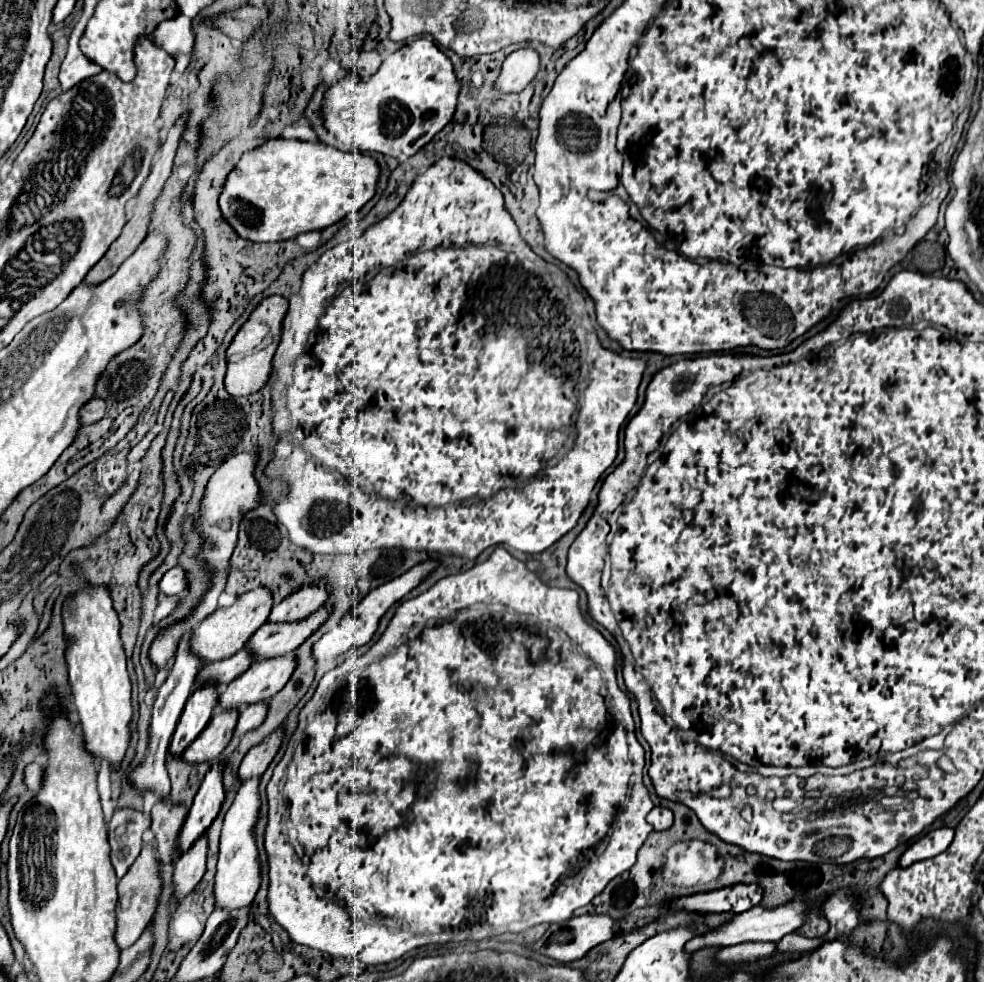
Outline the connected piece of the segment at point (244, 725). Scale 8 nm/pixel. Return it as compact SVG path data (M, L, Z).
M266 702L264 704L252 704L248 708L242 708L240 710L240 716L238 716L238 722L236 722L236 730L234 734L236 736L244 736L246 732L254 730L256 726L260 726L264 722L264 716L266 716Z

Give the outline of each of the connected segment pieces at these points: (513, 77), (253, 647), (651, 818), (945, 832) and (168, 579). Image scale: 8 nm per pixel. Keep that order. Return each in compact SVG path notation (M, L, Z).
M532 48L514 50L512 54L506 56L500 76L494 82L494 90L504 94L522 92L530 84L530 80L536 76L538 68L540 68L540 60L536 50Z
M318 608L310 618L292 624L264 624L250 636L246 648L254 658L272 658L294 652L328 616L330 608Z
M654 806L646 820L654 826L654 830L668 830L672 826L672 810L668 808L660 808L660 806Z
M938 828L938 830L932 830L928 834L924 834L922 838L918 838L900 858L900 866L910 866L918 860L924 860L924 858L932 858L940 852L944 852L950 842L954 838L954 830L952 828Z
M172 568L168 570L162 580L158 582L158 588L162 594L166 596L174 596L186 590L186 578L184 578L184 570L182 568Z

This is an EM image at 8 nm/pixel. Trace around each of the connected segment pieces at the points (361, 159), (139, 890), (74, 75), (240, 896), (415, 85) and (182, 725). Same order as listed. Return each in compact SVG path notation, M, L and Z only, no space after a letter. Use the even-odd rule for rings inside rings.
M272 138L240 156L224 180L220 212L238 236L252 242L290 240L300 232L322 230L360 210L376 190L378 164L368 154L348 154L324 142Z
M150 840L142 846L142 852L136 858L136 862L130 866L126 876L118 882L118 904L116 904L118 926L116 926L116 932L114 932L114 940L120 948L132 946L140 938L140 934L144 932L148 922L152 920L156 898L160 894L160 878L158 878L156 862L158 862L156 860L156 848L154 848L154 842Z
M82 14L82 18L78 20L78 24L74 26L74 32L70 36L68 54L66 54L66 58L60 66L60 86L62 90L68 90L74 84L78 84L78 82L82 82L82 80L100 72L98 64L90 64L90 60L84 56L84 52L80 52L80 38L82 38L84 28L86 28L90 18L92 18L92 14Z
M246 780L240 786L222 824L218 870L214 876L214 900L216 900L216 908L220 910L238 910L238 908L250 906L260 888L258 850L256 850L254 836L252 836L252 828L258 818L258 808L260 808L258 780Z
M420 38L402 46L392 56L388 56L368 80L360 80L358 84L348 84L348 86L344 86L344 80L332 84L324 94L320 112L322 112L324 128L330 134L334 134L340 142L354 144L360 152L380 152L404 162L406 158L414 156L424 144L428 144L432 136L452 120L452 114L456 110L458 90L460 86L454 76L450 58L440 52L434 40ZM344 88L350 94L348 106L344 106Z
M206 684L198 690L194 690L194 694L188 698L188 702L184 706L176 732L172 736L172 742L170 742L172 756L182 756L184 748L188 748L188 744L192 744L192 740L196 740L196 736L208 724L214 706L216 706L216 688L212 684Z

